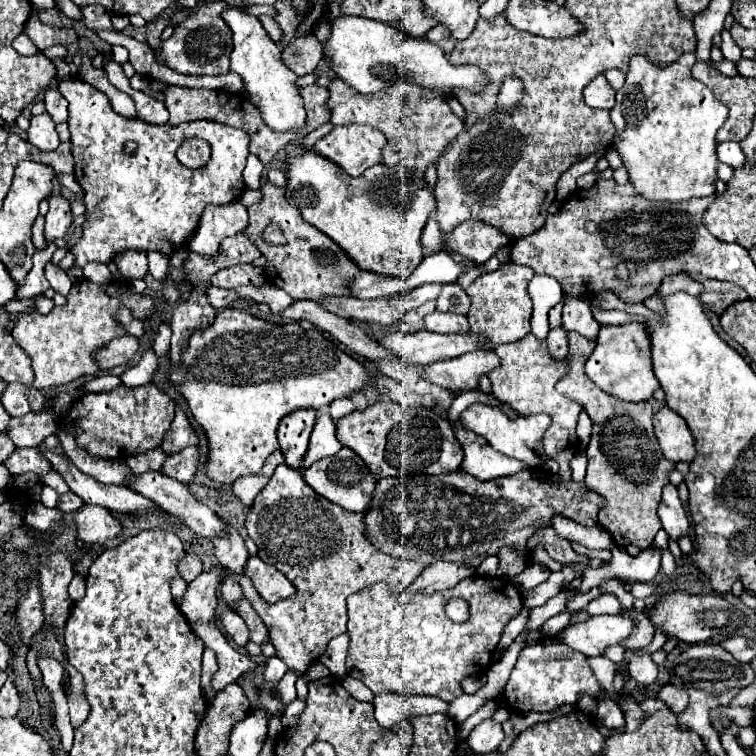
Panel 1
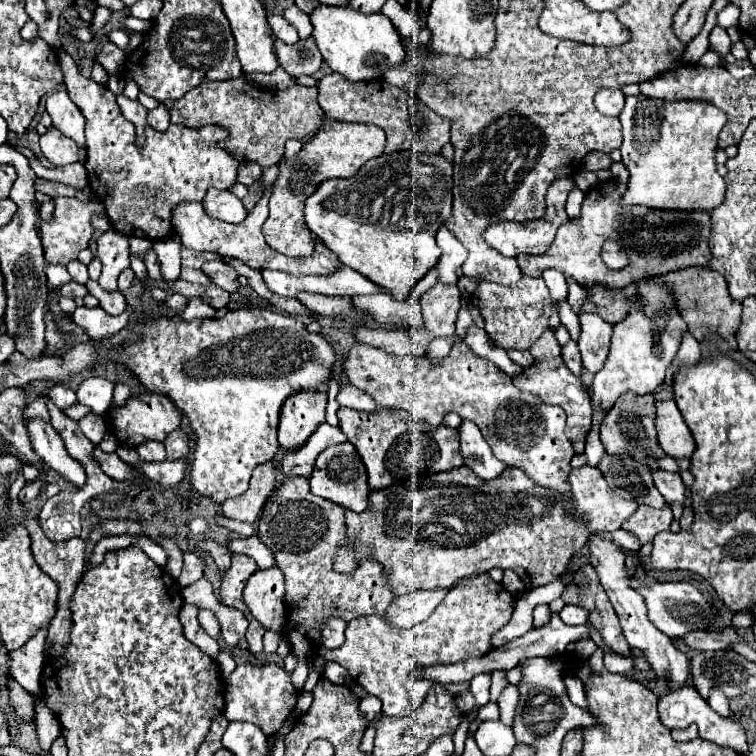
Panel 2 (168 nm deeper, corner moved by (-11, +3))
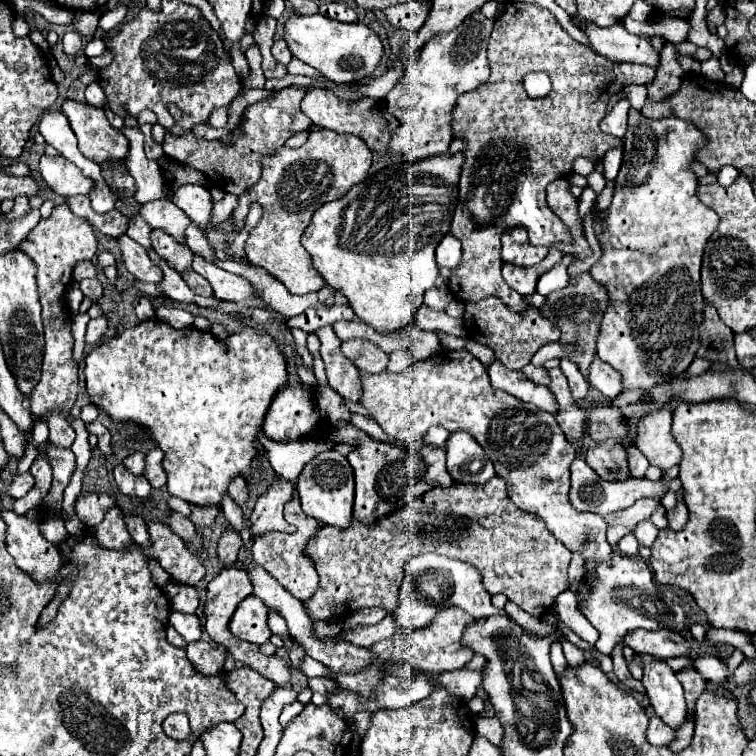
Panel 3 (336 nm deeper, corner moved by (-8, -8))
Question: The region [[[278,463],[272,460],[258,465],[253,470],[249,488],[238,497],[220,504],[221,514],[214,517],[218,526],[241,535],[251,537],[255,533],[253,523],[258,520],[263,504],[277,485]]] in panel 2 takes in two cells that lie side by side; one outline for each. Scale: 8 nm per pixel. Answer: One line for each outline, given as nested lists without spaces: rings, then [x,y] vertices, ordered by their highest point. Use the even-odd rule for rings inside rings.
[[[275,460],[258,465],[253,470],[249,488],[238,497],[227,499],[220,504],[221,515],[227,519],[243,521],[243,523],[255,523],[266,499],[278,487],[277,466],[278,463]]]
[[[218,515],[213,519],[218,526],[227,528],[232,532],[236,532],[241,535],[242,538],[251,537],[255,533],[253,523],[243,523],[243,521],[235,521],[233,519],[227,519],[223,515]]]

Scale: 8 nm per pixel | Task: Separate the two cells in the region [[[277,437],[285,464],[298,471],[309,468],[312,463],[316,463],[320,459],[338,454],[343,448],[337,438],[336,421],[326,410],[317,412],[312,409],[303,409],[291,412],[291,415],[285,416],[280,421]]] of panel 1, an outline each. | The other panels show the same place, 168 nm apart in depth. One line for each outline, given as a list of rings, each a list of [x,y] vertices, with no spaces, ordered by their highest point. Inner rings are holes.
[[[303,409],[291,412],[291,415],[280,421],[277,430],[279,449],[285,458],[285,464],[290,468],[302,471],[317,415],[317,411]]]
[[[326,410],[318,412],[315,426],[312,429],[308,452],[304,456],[303,469],[309,468],[318,460],[334,456],[340,452],[342,443],[337,438],[336,421]]]

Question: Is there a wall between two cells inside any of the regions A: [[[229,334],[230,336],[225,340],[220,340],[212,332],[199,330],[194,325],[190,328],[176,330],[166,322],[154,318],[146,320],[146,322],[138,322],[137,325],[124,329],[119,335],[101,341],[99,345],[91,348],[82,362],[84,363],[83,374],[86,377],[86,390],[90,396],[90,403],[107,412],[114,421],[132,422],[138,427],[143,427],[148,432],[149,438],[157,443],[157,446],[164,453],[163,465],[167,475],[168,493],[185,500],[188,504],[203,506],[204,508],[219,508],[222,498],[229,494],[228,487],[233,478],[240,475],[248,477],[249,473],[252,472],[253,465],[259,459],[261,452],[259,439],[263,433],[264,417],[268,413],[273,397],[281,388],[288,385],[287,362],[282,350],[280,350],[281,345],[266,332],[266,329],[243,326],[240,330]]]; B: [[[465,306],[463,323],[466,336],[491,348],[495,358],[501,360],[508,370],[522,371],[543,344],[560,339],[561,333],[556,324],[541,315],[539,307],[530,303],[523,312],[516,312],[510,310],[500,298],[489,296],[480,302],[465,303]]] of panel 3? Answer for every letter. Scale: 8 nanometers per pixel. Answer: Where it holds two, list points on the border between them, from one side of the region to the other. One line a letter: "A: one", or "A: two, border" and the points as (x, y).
A: one
B: one

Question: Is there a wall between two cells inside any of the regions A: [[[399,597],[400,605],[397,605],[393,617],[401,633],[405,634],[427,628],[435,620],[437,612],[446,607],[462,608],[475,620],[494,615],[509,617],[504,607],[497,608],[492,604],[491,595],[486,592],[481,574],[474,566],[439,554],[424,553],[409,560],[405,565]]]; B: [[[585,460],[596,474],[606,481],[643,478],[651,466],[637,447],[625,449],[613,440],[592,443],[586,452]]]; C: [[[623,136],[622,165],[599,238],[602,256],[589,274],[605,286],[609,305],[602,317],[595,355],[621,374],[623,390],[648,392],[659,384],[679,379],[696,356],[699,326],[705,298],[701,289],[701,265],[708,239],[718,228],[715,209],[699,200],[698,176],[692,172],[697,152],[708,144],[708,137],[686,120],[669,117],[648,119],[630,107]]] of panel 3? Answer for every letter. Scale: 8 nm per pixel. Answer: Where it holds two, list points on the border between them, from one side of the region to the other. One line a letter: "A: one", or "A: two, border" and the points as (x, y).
A: one
B: two, border (627, 449), (627, 464), (631, 476)
C: one

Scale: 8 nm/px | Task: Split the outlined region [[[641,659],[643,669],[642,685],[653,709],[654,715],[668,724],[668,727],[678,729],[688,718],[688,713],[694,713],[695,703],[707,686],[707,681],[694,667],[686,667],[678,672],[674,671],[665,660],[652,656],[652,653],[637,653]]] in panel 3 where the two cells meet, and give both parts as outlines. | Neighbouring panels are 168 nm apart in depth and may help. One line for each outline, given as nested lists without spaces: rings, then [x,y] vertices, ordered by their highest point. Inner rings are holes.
[[[637,653],[643,669],[642,685],[653,709],[654,715],[678,729],[688,718],[685,692],[677,672],[665,660],[652,656],[652,653]]]
[[[686,667],[683,670],[679,670],[677,677],[685,692],[687,711],[694,713],[696,700],[705,692],[707,681],[694,667]]]

